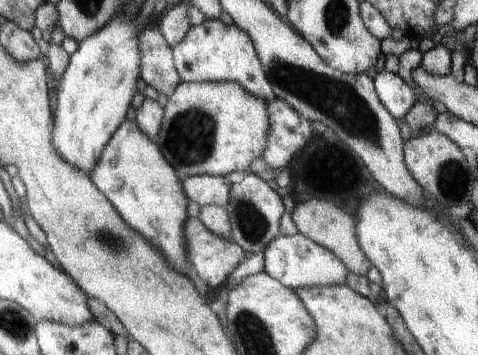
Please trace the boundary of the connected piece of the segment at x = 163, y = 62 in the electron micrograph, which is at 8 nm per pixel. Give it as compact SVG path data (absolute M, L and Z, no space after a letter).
M157 27L144 29L139 34L141 51L141 79L169 99L182 82L173 61L172 48Z

